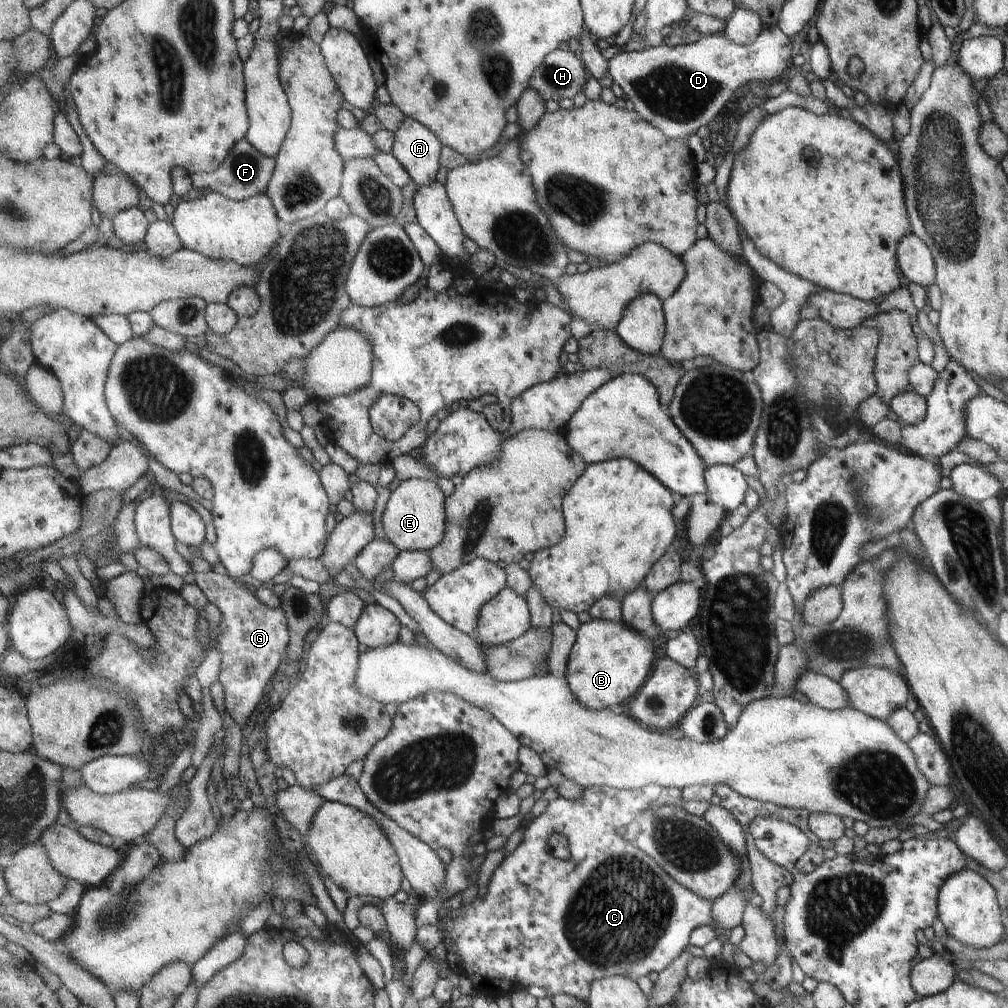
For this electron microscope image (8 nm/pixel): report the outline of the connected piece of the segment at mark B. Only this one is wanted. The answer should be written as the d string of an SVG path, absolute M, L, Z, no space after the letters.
M643 586L623 601L623 620L592 619L577 630L578 639L569 653L570 668L565 676L584 706L604 710L622 702L631 702L653 675L658 657L669 640L654 617L654 600L652 590Z

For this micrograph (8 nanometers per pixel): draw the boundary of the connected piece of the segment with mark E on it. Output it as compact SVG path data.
M430 479L402 481L392 493L388 509L383 516L386 538L402 551L434 551L446 539L448 498L437 481Z

